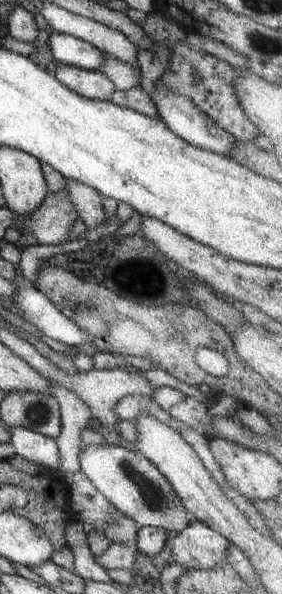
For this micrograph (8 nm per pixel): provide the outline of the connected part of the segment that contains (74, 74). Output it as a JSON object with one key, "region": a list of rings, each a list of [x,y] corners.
{"region":[[[59,64],[54,77],[68,90],[81,97],[107,101],[114,92],[111,81],[99,70],[87,71],[75,66]]]}

